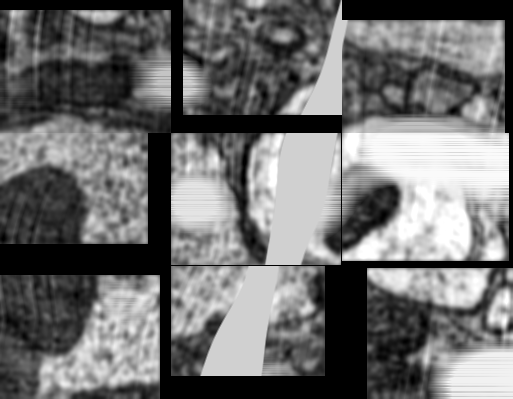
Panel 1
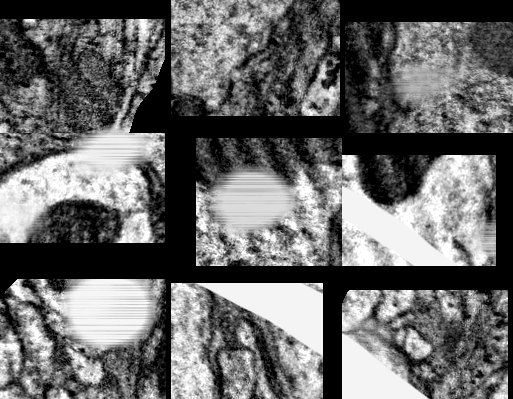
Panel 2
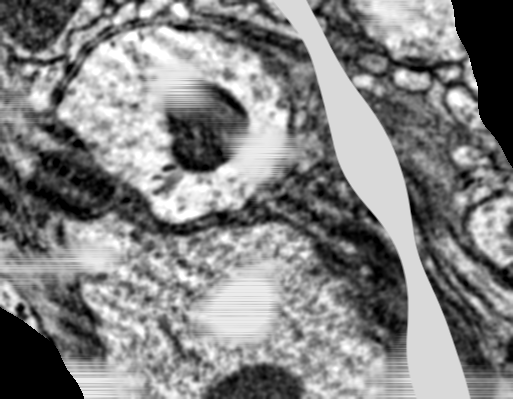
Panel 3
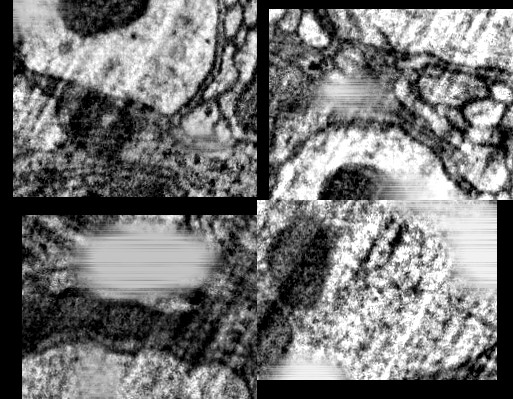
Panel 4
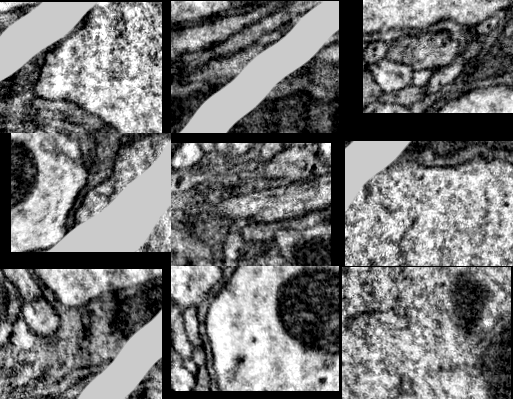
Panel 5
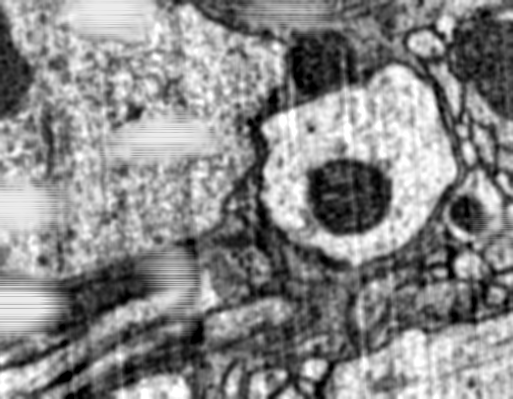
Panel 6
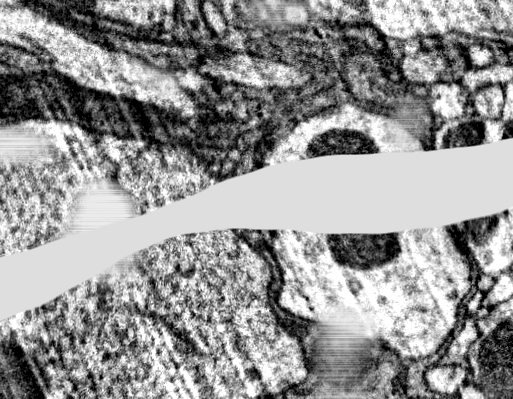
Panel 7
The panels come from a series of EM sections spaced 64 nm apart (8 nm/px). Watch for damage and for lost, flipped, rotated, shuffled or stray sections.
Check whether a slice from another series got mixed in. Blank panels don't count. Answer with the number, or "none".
none

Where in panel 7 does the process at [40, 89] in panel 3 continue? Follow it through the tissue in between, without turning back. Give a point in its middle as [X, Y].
[445, 380]

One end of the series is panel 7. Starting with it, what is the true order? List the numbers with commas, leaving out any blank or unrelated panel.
7, 6, 5, 4, 3, 2, 1

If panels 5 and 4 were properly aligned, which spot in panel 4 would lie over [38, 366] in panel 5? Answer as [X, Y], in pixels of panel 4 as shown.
[207, 173]

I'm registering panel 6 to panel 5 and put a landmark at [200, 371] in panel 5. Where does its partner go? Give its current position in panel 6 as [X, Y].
[463, 124]

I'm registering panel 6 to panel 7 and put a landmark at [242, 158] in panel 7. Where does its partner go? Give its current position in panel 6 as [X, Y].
[249, 213]

